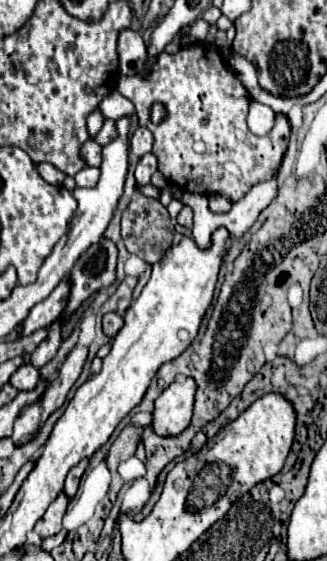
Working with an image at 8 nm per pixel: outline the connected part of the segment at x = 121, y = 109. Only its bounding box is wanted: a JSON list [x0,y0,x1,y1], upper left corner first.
[100,91,136,119]

